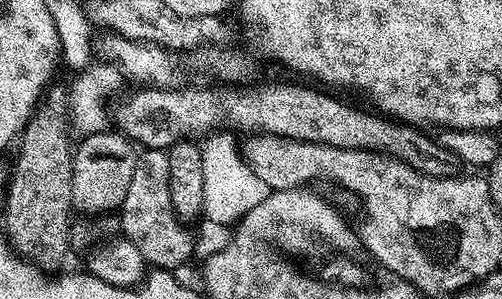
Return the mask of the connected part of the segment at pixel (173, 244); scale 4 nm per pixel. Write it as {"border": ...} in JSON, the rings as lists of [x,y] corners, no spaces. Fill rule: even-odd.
{"border":[[[141,149],[139,153],[136,155],[136,163],[134,164],[134,176],[130,180],[130,189],[126,191],[126,200],[121,204],[118,217],[120,217],[120,226],[122,229],[123,237],[126,237],[130,240],[130,244],[134,244],[134,248],[138,248],[138,252],[142,252],[142,256],[144,257],[145,263],[149,267],[155,268],[157,270],[171,270],[176,271],[179,266],[185,265],[189,261],[188,257],[193,257],[194,254],[194,234],[193,231],[188,231],[183,221],[177,218],[176,213],[174,212],[174,208],[170,204],[170,164],[168,163],[168,156],[165,151],[162,150],[145,150]]]}

